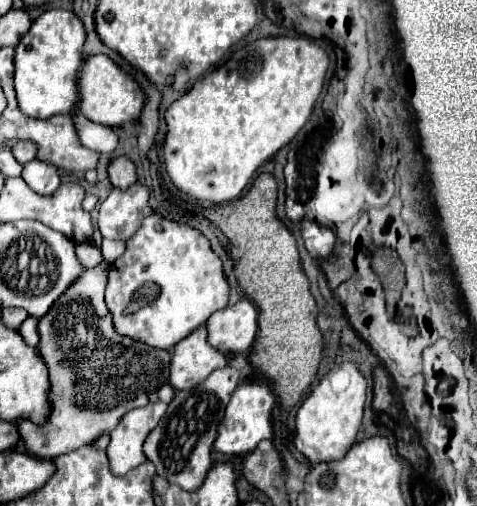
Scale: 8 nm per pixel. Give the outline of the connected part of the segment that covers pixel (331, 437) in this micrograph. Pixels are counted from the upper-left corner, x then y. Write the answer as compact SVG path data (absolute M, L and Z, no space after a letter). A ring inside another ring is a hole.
M343 362L331 368L311 390L307 400L297 410L295 418L295 446L303 456L307 456L311 464L331 462L345 456L345 450L351 446L351 442L355 442L355 436L361 426L365 392L367 382L353 362Z

